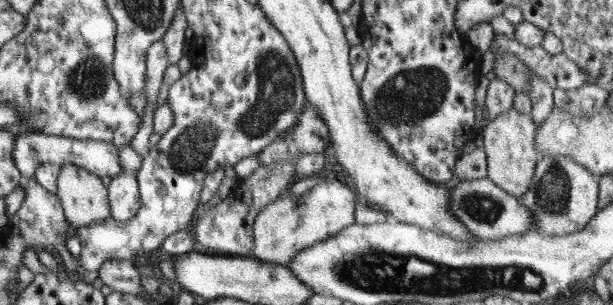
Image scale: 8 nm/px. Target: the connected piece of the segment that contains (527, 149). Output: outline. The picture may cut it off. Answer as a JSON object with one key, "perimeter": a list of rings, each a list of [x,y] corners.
{"perimeter":[[[512,106],[508,112],[491,118],[478,138],[479,145],[487,156],[487,177],[493,180],[504,192],[516,197],[522,196],[528,190],[532,176],[535,175],[538,154],[536,149],[536,127],[531,114],[526,116],[516,112]]]}

